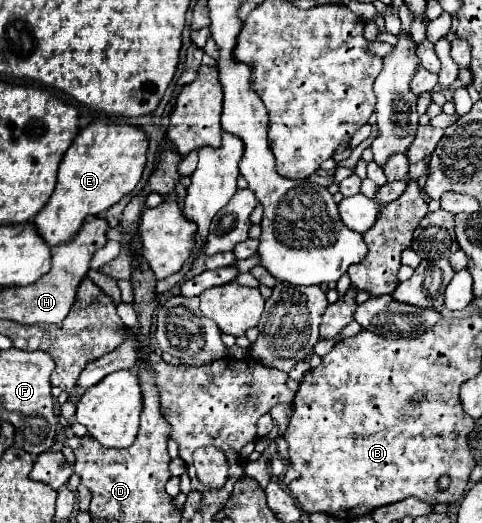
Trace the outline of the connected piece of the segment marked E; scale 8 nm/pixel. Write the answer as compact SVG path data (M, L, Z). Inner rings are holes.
M97 120L85 126L75 136L61 160L57 186L51 200L35 216L35 228L39 236L49 246L73 240L87 216L99 216L137 186L145 168L145 154L147 138L137 126L113 120Z

